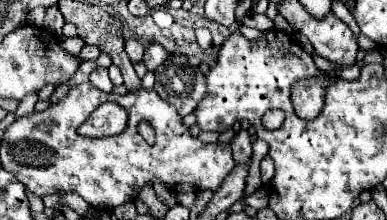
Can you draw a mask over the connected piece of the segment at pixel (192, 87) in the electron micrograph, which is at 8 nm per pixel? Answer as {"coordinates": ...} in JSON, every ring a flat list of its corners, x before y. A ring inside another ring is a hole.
{"coordinates":[[170,55,154,75,154,89,164,101,172,103,180,115,192,113,206,93,202,71,190,65,186,55]]}

